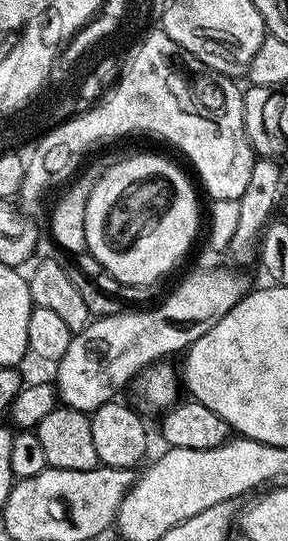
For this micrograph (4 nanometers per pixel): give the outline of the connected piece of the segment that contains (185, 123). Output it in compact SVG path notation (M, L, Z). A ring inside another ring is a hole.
M162 29L150 31L126 48L117 82L102 102L51 128L35 143L35 152L26 160L23 188L18 193L20 200L35 203L50 187L62 188L71 183L83 158L102 143L122 135L143 135L146 131L187 154L212 200L241 198L257 158L243 120L241 87L234 78L220 78L219 108L214 111L199 95L210 93L216 76L203 69L186 75L175 64L177 51L170 37Z

